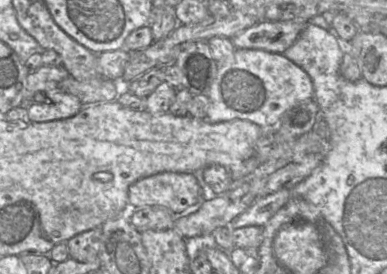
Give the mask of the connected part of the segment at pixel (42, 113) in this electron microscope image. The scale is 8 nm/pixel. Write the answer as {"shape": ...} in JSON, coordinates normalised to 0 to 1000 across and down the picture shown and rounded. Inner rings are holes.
{"shape":[[[155,328],[114,336],[114,372],[88,372],[70,391],[78,445],[160,438],[196,420],[214,391],[199,350]]]}

